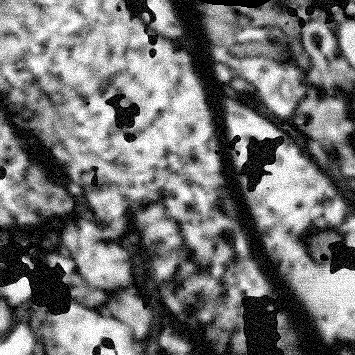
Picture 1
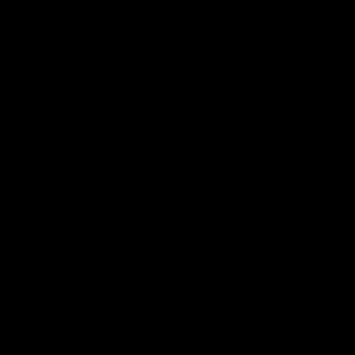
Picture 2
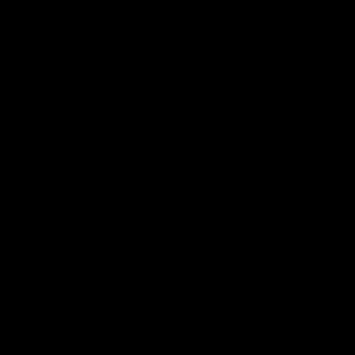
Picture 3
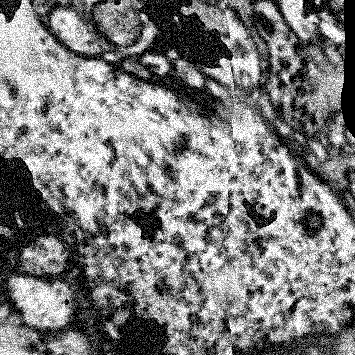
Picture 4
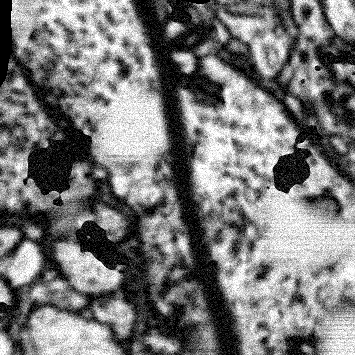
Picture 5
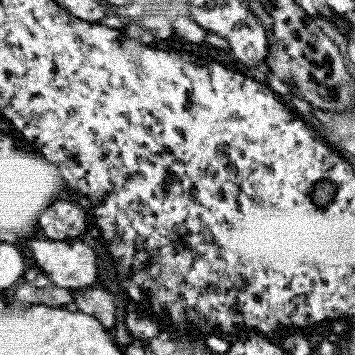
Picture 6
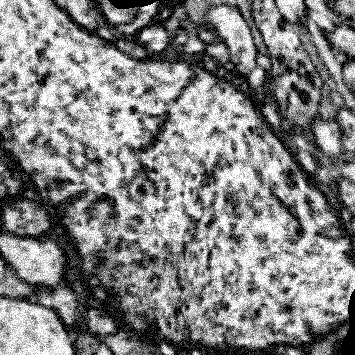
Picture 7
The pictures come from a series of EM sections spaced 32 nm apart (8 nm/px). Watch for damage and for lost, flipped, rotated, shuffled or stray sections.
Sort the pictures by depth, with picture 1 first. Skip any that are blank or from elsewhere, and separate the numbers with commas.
1, 5, 6, 4, 7

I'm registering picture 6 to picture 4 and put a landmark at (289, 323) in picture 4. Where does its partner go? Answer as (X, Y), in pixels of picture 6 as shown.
(307, 308)

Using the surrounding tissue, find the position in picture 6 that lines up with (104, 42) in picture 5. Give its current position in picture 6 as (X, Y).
(30, 41)

